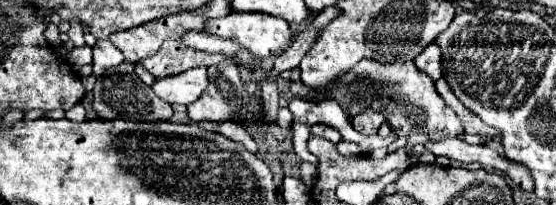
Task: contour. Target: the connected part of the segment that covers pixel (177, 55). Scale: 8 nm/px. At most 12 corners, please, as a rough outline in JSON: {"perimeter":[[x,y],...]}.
{"perimeter":[[177,39],[143,61],[153,77],[211,67],[225,55],[207,55]]}

